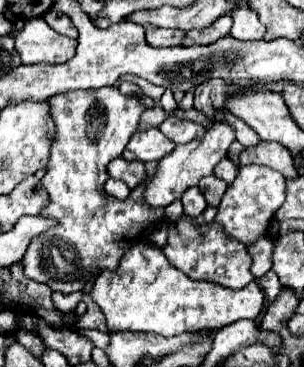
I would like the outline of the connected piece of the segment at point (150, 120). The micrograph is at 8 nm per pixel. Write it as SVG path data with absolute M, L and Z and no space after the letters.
M157 104L153 110L147 110L143 116L141 116L141 124L139 124L139 130L145 130L145 128L151 128L151 126L159 126L167 116L167 112L163 112L163 108Z

